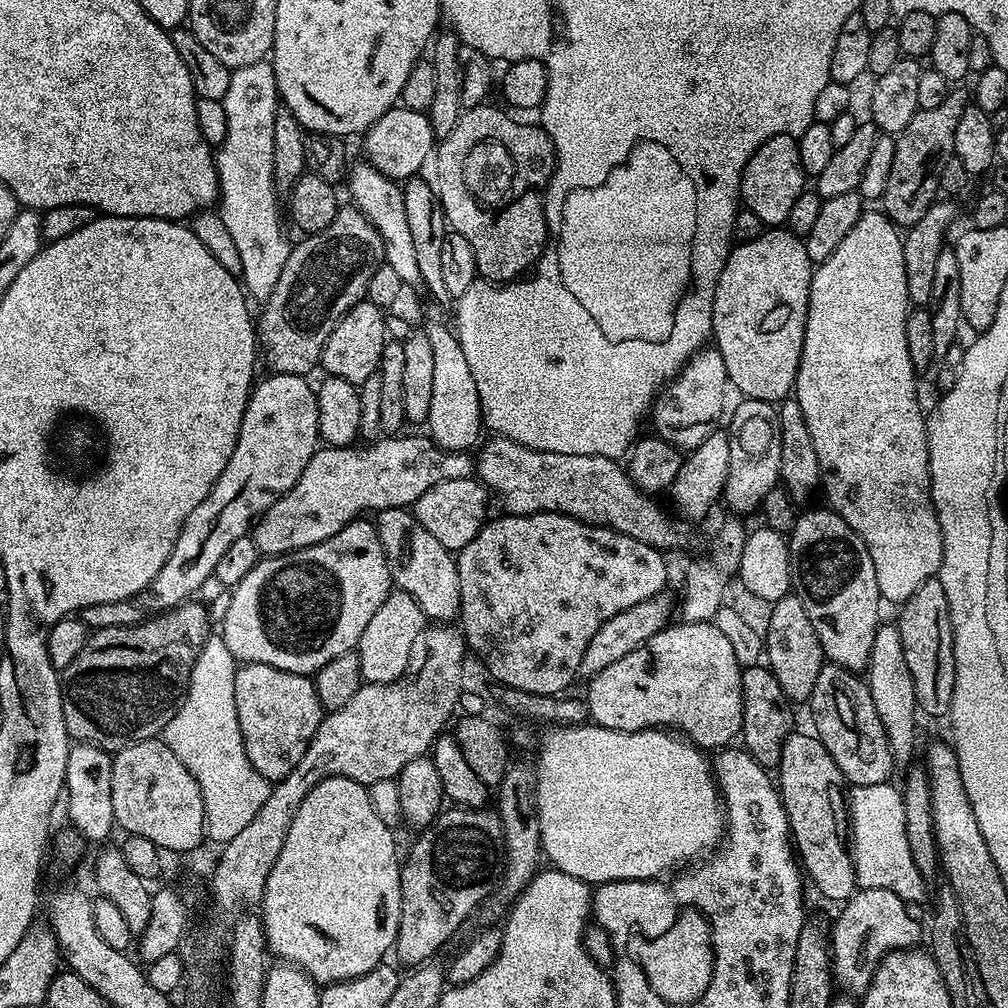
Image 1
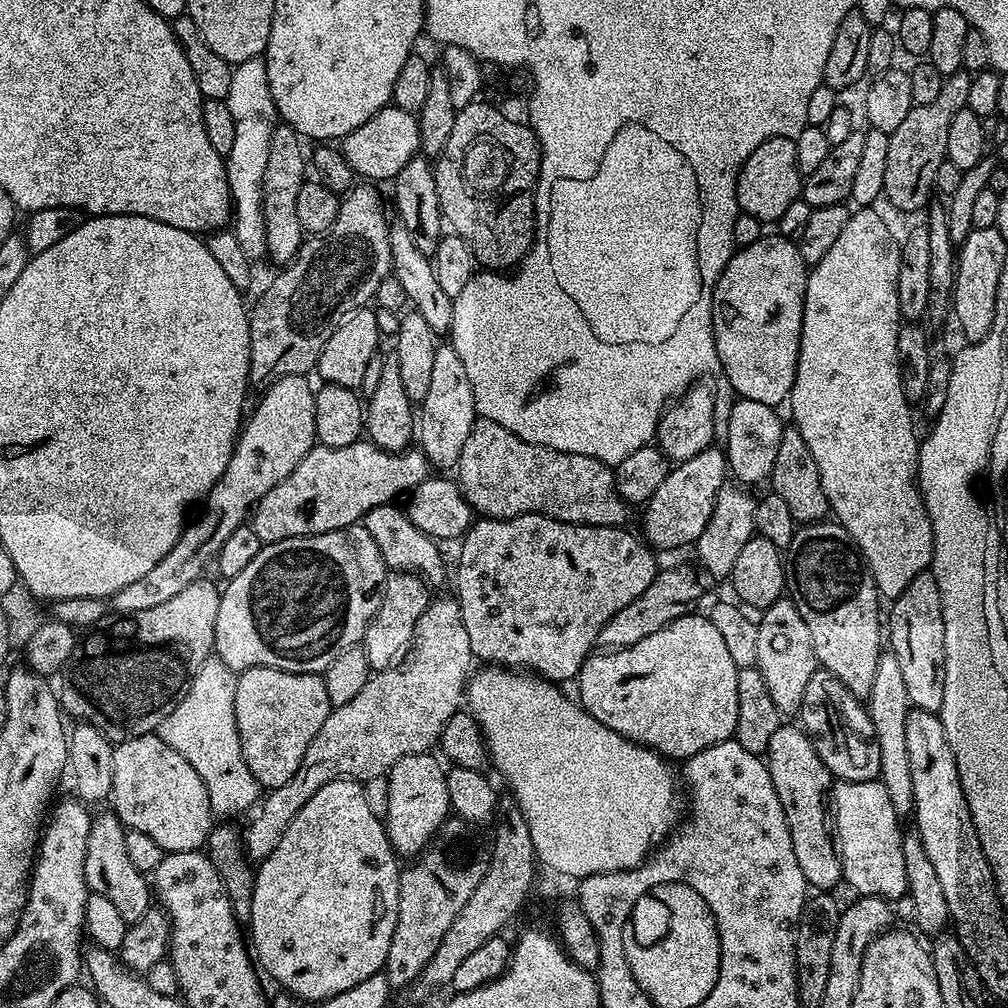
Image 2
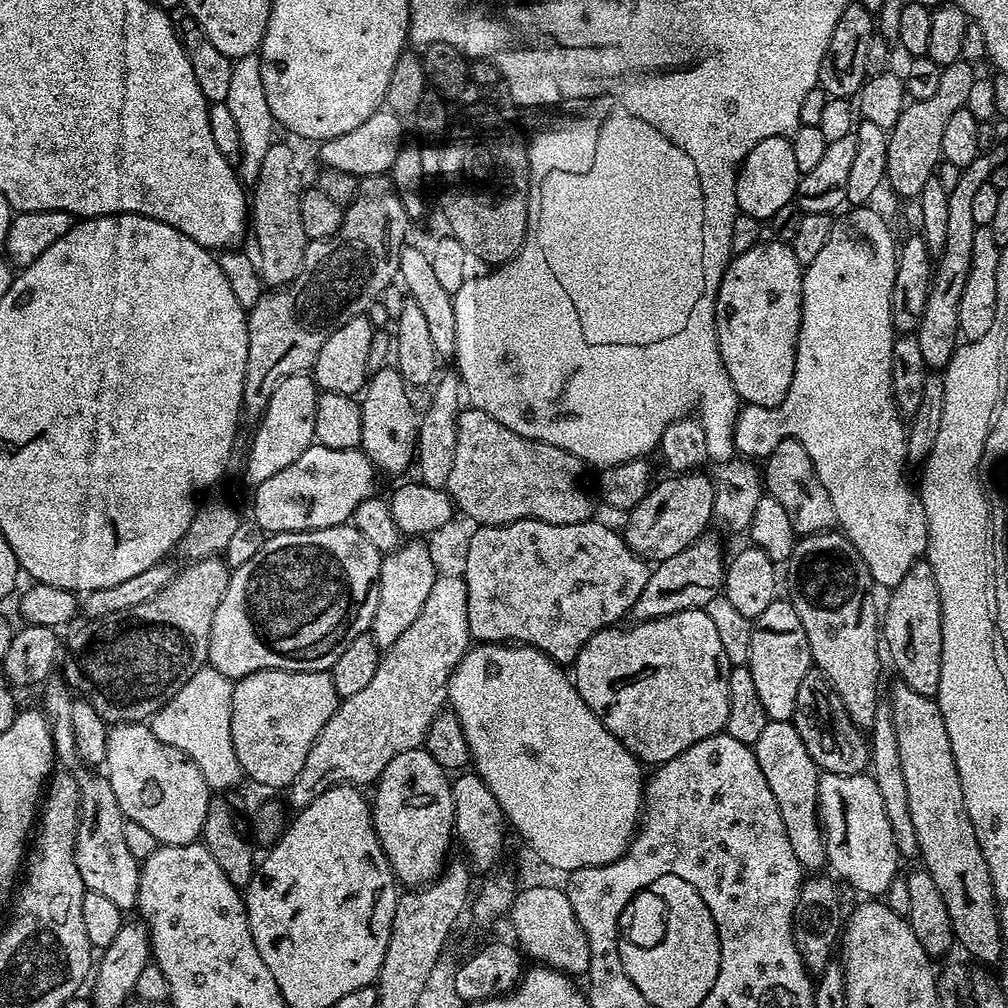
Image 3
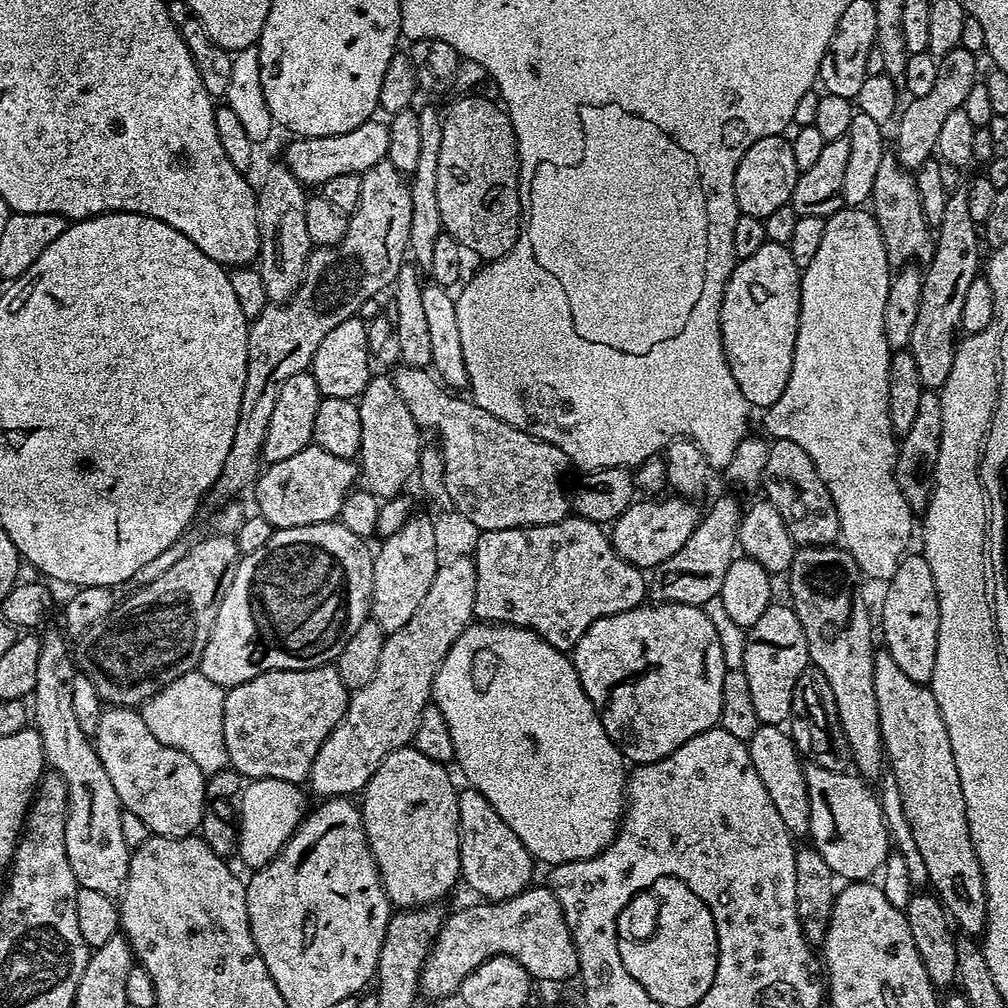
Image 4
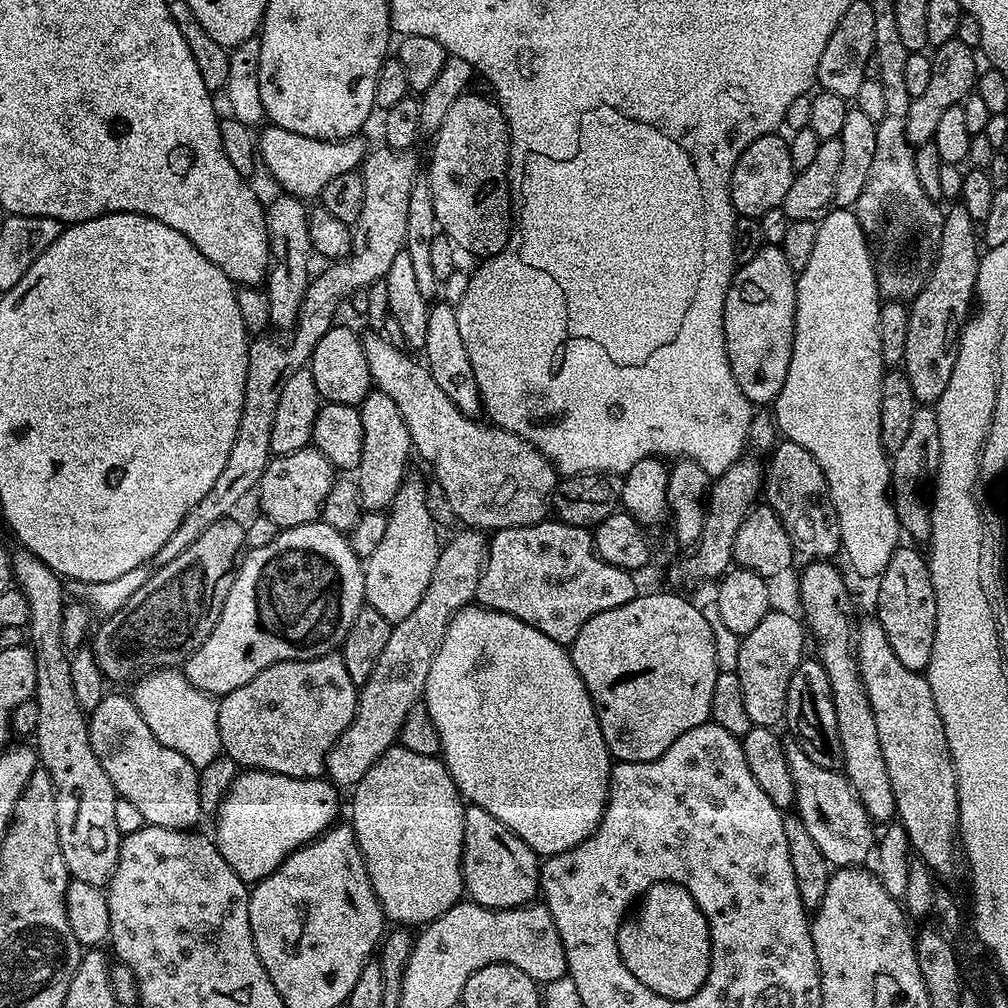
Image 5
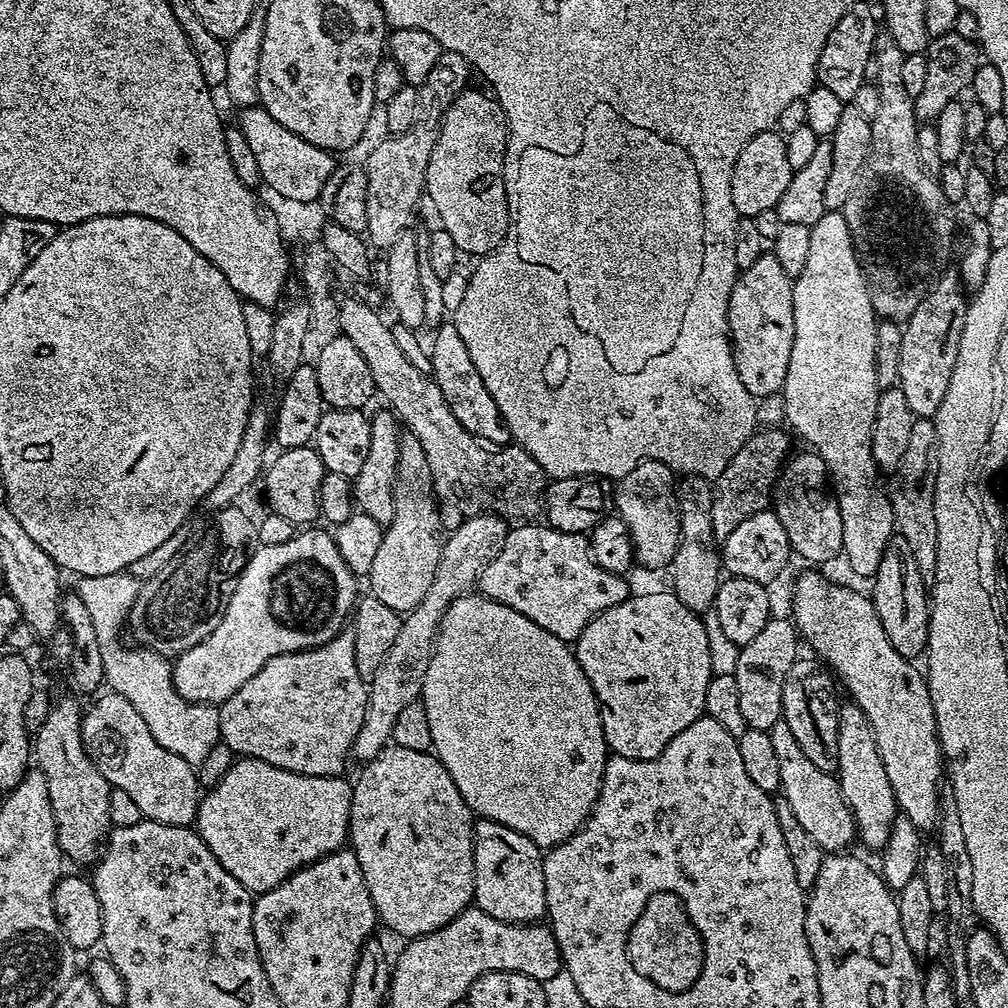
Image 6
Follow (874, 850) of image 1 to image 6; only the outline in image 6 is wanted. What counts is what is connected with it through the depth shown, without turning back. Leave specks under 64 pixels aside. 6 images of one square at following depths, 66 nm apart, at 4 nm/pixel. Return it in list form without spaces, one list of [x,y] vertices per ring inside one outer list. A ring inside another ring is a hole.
[[[781,718],[774,722],[774,726],[767,731],[775,757],[778,758],[778,778],[780,779],[780,792],[782,799],[790,802],[799,825],[810,834],[818,847],[825,853],[836,854],[847,846],[851,840],[857,839],[856,823],[852,811],[846,806],[846,798],[842,798],[840,781],[831,772],[818,770],[806,754],[802,754],[802,746],[794,739],[790,726]]]

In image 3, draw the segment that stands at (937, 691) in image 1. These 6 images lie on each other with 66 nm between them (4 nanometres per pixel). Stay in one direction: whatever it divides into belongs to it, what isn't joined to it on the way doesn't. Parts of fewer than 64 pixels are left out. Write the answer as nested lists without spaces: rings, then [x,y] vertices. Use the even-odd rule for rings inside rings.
[[[927,559],[916,561],[910,570],[906,570],[906,578],[898,582],[896,588],[891,589],[888,609],[882,612],[882,644],[886,649],[886,656],[892,659],[899,679],[910,690],[918,690],[918,694],[935,697],[938,690],[938,678],[942,678],[942,610],[940,609],[940,591],[938,582],[934,578],[934,570],[928,565]]]

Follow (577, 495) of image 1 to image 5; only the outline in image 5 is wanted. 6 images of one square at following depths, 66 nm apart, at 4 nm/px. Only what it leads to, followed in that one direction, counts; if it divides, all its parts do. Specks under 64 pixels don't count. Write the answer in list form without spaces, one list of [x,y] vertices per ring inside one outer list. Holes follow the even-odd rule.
[[[365,335],[363,342],[366,366],[370,366],[373,385],[379,391],[390,394],[394,406],[398,406],[398,414],[402,414],[402,422],[406,422],[406,430],[410,430],[415,455],[421,456],[432,467],[432,476],[441,484],[447,501],[454,508],[457,521],[472,530],[499,530],[530,526],[545,519],[550,512],[552,492],[558,483],[558,473],[553,464],[521,436],[498,428],[491,422],[479,424],[479,419],[462,414],[462,410],[458,410],[458,406],[446,398],[438,382],[434,382],[427,367],[419,359],[411,360],[403,347],[395,348],[390,341],[379,340],[376,337],[379,335],[370,335],[374,336]]]

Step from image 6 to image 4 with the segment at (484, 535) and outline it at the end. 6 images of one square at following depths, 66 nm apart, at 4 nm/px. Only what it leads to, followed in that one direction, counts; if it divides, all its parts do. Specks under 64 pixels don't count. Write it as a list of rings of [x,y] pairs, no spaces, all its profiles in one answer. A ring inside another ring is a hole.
[[[471,555],[455,558],[454,562],[446,562],[437,567],[434,582],[430,582],[430,591],[422,598],[422,606],[414,610],[410,622],[402,626],[402,630],[387,633],[382,646],[382,654],[378,658],[378,671],[374,678],[366,682],[366,686],[355,689],[348,701],[344,717],[334,726],[334,730],[322,742],[318,754],[314,758],[314,766],[306,781],[307,787],[320,795],[320,798],[348,798],[356,792],[363,793],[370,782],[374,770],[390,754],[399,748],[407,748],[414,738],[414,730],[418,726],[418,718],[422,710],[432,700],[432,683],[458,634],[473,623],[474,590],[476,589],[476,561]]]

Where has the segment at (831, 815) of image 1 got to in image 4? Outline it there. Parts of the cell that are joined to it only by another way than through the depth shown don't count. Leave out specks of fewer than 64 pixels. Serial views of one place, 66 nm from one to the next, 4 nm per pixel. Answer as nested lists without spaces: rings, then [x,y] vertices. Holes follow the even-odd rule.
[[[761,724],[758,730],[754,730],[754,738],[746,743],[750,762],[754,762],[754,771],[762,781],[762,786],[766,786],[766,794],[770,794],[770,802],[774,802],[782,822],[786,822],[786,830],[793,837],[807,837],[810,826],[810,794],[806,794],[805,761],[795,740],[781,725]]]

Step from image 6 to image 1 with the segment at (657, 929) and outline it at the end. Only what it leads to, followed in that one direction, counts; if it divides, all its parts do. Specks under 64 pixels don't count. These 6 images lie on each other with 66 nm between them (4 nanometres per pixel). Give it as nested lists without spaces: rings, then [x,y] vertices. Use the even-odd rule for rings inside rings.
[[[698,910],[681,911],[664,934],[655,940],[639,941],[638,944],[636,952],[634,951],[634,959],[642,966],[647,981],[660,998],[669,1000],[675,1006],[683,1006],[691,999],[700,998],[709,988],[713,974],[712,929],[702,912]]]

